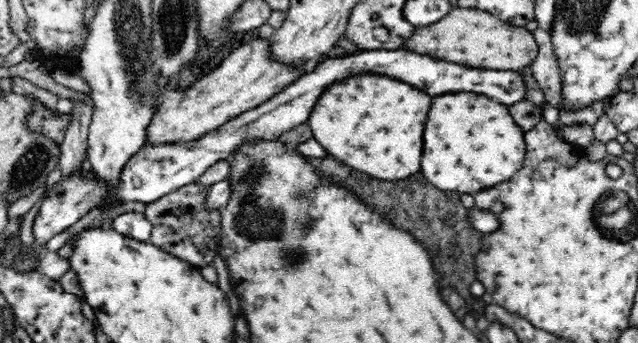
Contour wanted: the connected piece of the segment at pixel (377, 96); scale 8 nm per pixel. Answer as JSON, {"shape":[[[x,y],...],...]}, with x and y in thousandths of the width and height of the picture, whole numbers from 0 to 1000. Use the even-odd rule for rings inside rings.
{"shape":[[[561,216],[502,274],[484,338],[486,382],[517,458],[596,525],[627,525],[658,501],[661,397],[677,280],[600,216]]]}

